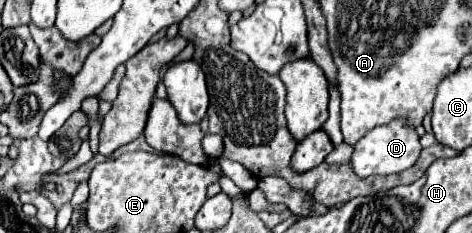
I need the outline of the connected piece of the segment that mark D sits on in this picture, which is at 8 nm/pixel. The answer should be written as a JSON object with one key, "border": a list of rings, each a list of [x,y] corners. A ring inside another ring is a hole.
{"border":[[[394,119],[394,123],[376,127],[372,133],[362,137],[354,145],[354,153],[352,153],[354,173],[358,177],[402,173],[402,171],[410,169],[416,163],[420,151],[422,151],[422,147],[418,143],[418,133],[414,129],[410,129],[410,127],[406,127],[406,123],[402,123],[402,119]]]}

